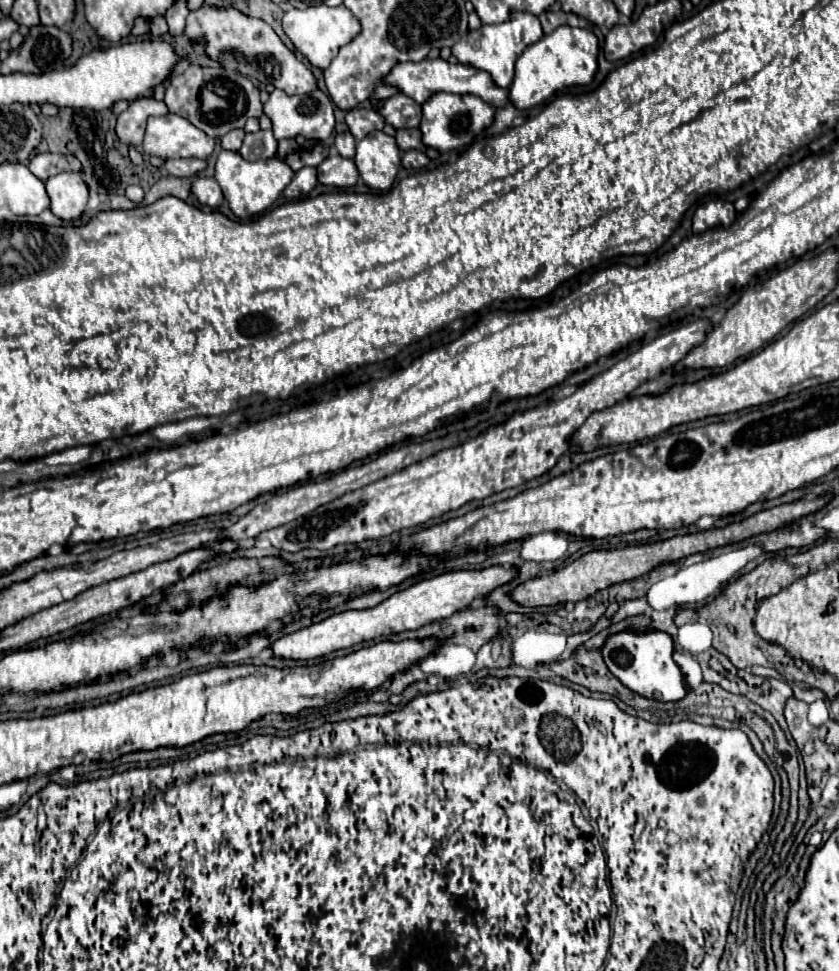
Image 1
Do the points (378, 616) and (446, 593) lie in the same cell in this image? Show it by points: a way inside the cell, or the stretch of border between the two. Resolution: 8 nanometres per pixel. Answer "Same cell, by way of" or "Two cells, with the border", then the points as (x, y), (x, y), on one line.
Same cell, by way of (412, 607)

